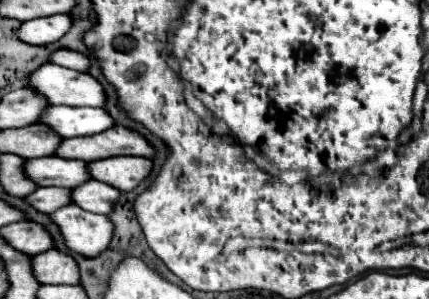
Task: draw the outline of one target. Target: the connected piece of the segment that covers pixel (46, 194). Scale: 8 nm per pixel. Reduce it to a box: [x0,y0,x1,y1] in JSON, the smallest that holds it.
[27,187,71,213]

